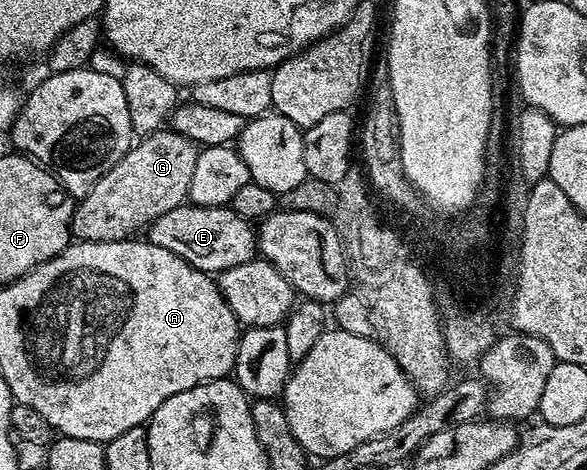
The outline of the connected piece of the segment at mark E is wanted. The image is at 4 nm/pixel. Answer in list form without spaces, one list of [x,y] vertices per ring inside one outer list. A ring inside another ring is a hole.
[[[185,203],[174,207],[174,211],[166,211],[166,215],[158,215],[146,230],[146,239],[158,247],[166,247],[166,251],[174,251],[186,263],[198,267],[203,273],[219,275],[230,267],[238,267],[238,263],[246,263],[253,260],[258,253],[258,233],[253,222],[242,219],[231,207],[219,205],[218,207],[202,207]]]

